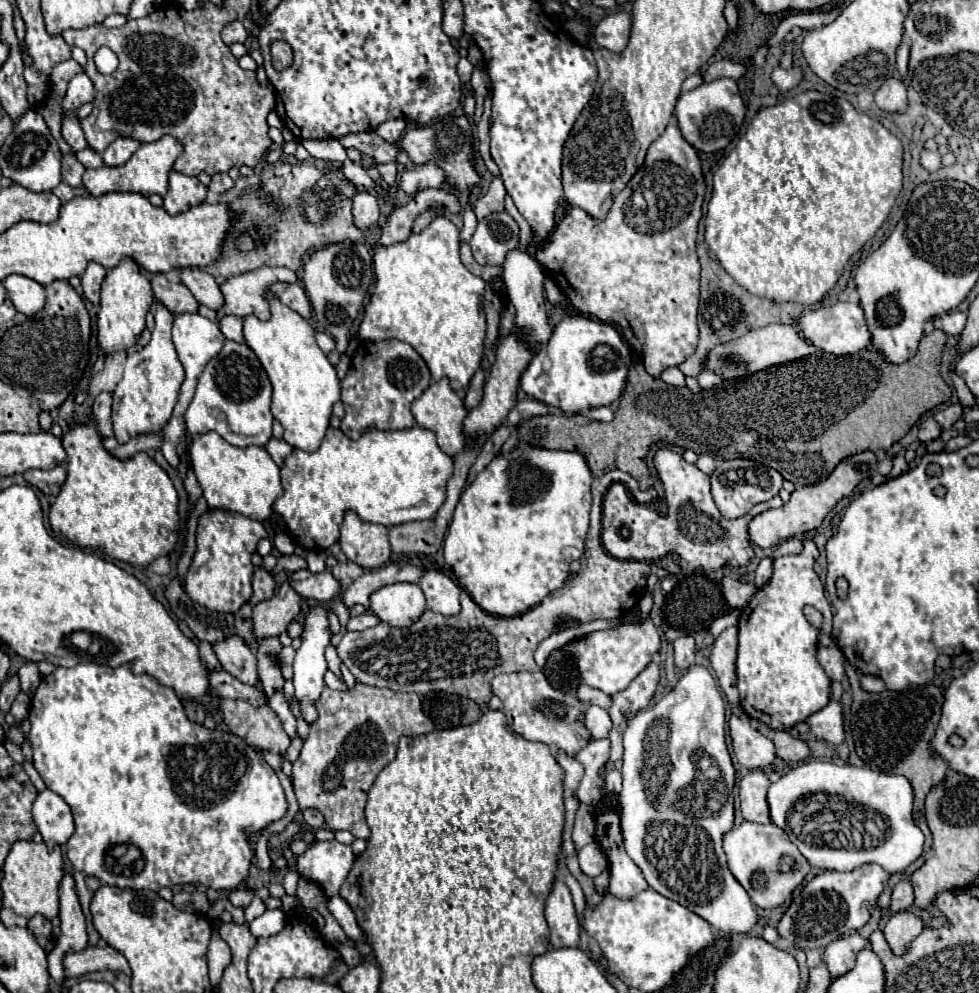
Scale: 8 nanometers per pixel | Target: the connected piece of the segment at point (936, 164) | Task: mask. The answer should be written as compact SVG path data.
M924 149L924 151L922 151L920 165L922 165L926 171L936 173L936 171L942 169L942 157L940 157L940 153L936 153L936 151L926 151L926 149Z

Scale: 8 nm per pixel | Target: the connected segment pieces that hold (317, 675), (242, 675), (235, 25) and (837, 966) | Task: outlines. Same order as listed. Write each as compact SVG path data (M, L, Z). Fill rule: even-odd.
M310 607L306 611L306 619L304 619L304 631L300 635L302 639L302 647L296 651L296 659L294 659L294 695L300 701L300 709L302 709L302 717L306 719L306 723L312 723L316 719L316 707L314 703L320 697L320 691L324 687L324 673L326 673L326 661L324 661L324 649L330 643L330 623L328 623L328 611L324 607Z
M228 635L222 639L222 643L214 643L212 647L218 661L230 675L246 685L258 685L256 655L250 651L250 645L242 637Z
M233 21L227 24L222 30L222 41L226 45L232 45L232 43L244 43L246 41L246 29L240 21Z
M852 931L848 935L842 935L840 939L832 941L826 947L826 951L822 955L822 961L826 963L830 975L838 977L838 975L844 975L846 971L850 971L854 967L856 955L864 947L866 947L866 939L858 931Z

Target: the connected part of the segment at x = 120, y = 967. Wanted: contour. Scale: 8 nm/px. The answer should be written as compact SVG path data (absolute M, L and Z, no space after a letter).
M86 947L78 953L68 953L64 957L64 971L68 977L80 977L92 971L124 971L130 975L130 965L124 955L112 947Z

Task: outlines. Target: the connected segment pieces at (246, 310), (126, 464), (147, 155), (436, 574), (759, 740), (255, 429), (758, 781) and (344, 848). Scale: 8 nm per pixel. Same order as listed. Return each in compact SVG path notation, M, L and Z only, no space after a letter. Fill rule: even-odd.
M260 267L256 271L228 279L220 287L224 295L224 307L216 311L216 317L222 319L222 315L236 315L236 317L256 315L258 319L268 319L270 309L262 293L274 281L296 283L298 277L292 269L286 269L286 267Z
M88 417L88 419L82 421L82 423L72 421L72 423L68 425L68 429L64 431L64 435L62 435L62 447L64 447L64 451L66 451L66 455L68 455L68 461L66 461L66 481L64 481L58 497L54 499L54 503L52 503L52 507L50 507L50 517L48 517L48 519L50 519L52 535L54 535L56 539L60 539L60 541L64 541L64 543L72 543L72 545L84 547L84 549L98 549L98 551L102 551L104 555L108 555L108 557L112 557L112 559L118 559L118 561L124 561L124 563L130 563L130 565L148 565L148 563L152 563L156 557L168 555L168 553L172 551L172 547L174 547L176 541L178 541L178 525L180 525L180 519L178 519L178 493L176 493L170 477L166 475L166 471L164 471L160 465L156 465L156 461L154 461L148 453L138 453L138 455L134 455L134 457L130 457L130 459L124 459L124 461L118 459L118 457L114 457L114 455L110 455L110 453L104 449L104 445L102 445L102 437L98 435L98 425L96 425L96 419L94 419L94 417Z
M168 135L154 141L154 143L140 143L136 153L120 167L102 165L98 169L86 169L84 187L94 197L104 195L104 193L112 193L112 191L118 191L118 193L134 191L134 193L140 193L146 197L152 193L158 193L160 197L164 197L166 189L168 189L168 173L172 171L172 165L180 153L182 153L182 145L174 137L168 137Z
M428 571L420 579L420 589L426 595L430 611L440 615L456 615L460 611L460 587L440 571Z
M730 717L730 737L736 759L746 769L760 769L774 761L774 743L750 727L748 719Z
M226 341L222 351L206 365L198 379L194 399L190 401L184 423L188 433L216 431L224 441L234 447L264 447L272 437L272 413L270 413L272 385L262 369L260 361L250 347L236 341Z
M750 771L740 779L740 789L738 789L740 811L746 821L770 823L768 803L766 803L768 787L770 787L770 781L762 771Z
M318 841L298 857L298 873L310 881L318 881L326 897L334 897L338 895L352 863L354 853L350 845L342 845L338 841Z

